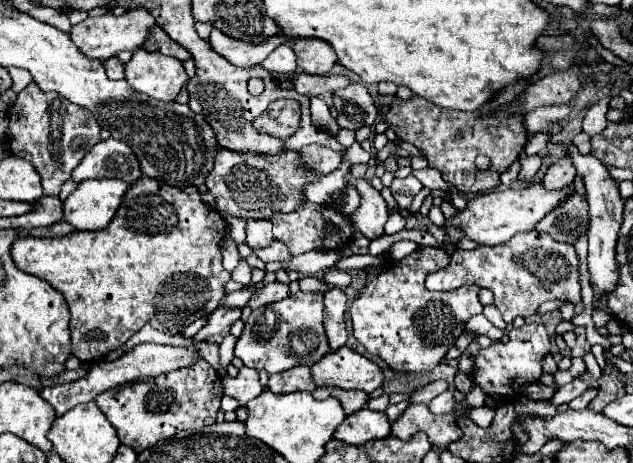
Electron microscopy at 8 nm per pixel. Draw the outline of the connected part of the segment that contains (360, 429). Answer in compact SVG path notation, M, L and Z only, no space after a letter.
M362 408L344 418L336 428L334 438L344 444L364 444L370 440L382 440L390 436L390 420L384 412L372 412Z

